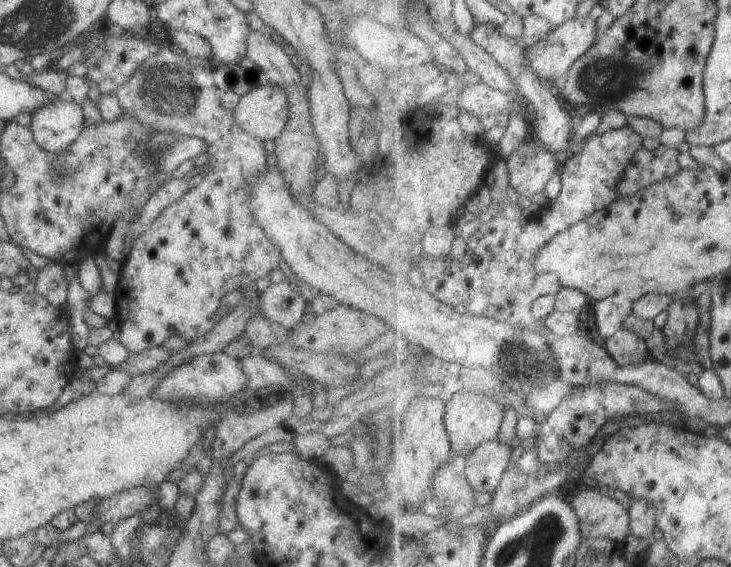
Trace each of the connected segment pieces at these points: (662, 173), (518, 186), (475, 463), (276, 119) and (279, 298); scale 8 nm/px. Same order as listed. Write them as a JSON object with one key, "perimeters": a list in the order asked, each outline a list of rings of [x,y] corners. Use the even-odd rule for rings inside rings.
{"perimeters":[[[[644,138],[644,149],[640,149],[624,172],[624,189],[618,184],[620,197],[632,196],[635,190],[642,192],[648,186],[676,176],[682,170],[678,148],[670,148],[661,138]]],[[[530,135],[508,159],[510,180],[515,193],[531,199],[544,192],[550,178],[561,171],[561,161],[560,155]]],[[[500,439],[492,442],[484,442],[470,458],[467,458],[466,474],[470,484],[478,492],[495,492],[510,466],[512,458],[512,446],[500,442]]],[[[269,82],[241,96],[232,114],[246,134],[267,141],[284,130],[289,112],[286,90]]],[[[286,280],[270,284],[260,294],[260,302],[265,318],[278,324],[281,333],[288,333],[310,313],[309,304]]]]}

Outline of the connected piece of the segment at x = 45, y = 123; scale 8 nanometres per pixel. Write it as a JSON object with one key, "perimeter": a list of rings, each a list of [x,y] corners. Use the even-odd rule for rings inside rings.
{"perimeter":[[[57,97],[52,104],[36,110],[34,114],[31,115],[31,124],[29,126],[30,132],[36,141],[36,144],[42,150],[46,152],[62,152],[66,150],[68,146],[71,146],[78,136],[80,136],[83,128],[85,118],[82,114],[81,106],[78,106],[76,102],[67,97]]]}

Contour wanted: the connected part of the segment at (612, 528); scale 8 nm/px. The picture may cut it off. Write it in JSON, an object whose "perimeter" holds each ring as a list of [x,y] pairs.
{"perimeter":[[[584,487],[573,499],[586,538],[612,538],[625,542],[630,535],[631,512],[623,502]]]}

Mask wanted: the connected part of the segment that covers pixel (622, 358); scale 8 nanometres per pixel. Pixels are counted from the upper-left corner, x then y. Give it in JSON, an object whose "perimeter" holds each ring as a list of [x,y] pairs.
{"perimeter":[[[622,329],[607,339],[606,345],[610,354],[614,355],[616,362],[622,364],[622,366],[642,364],[650,358],[651,354],[646,340],[626,329]]]}

